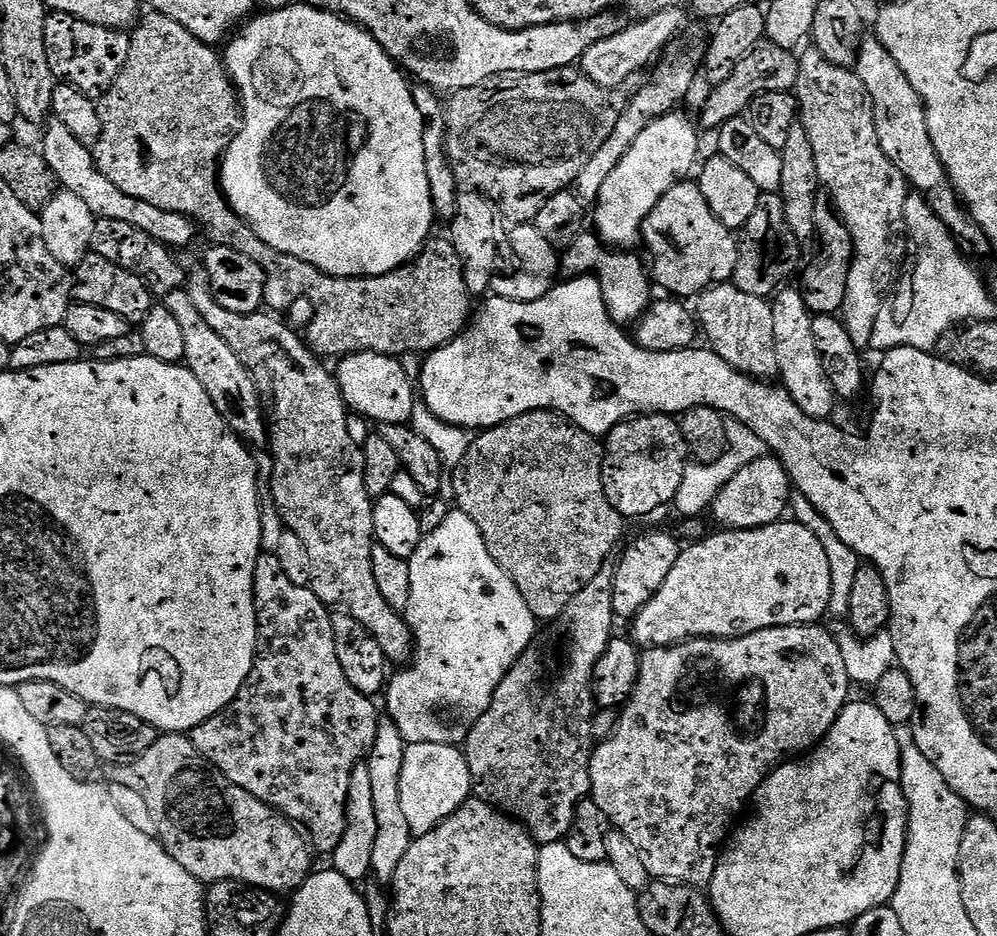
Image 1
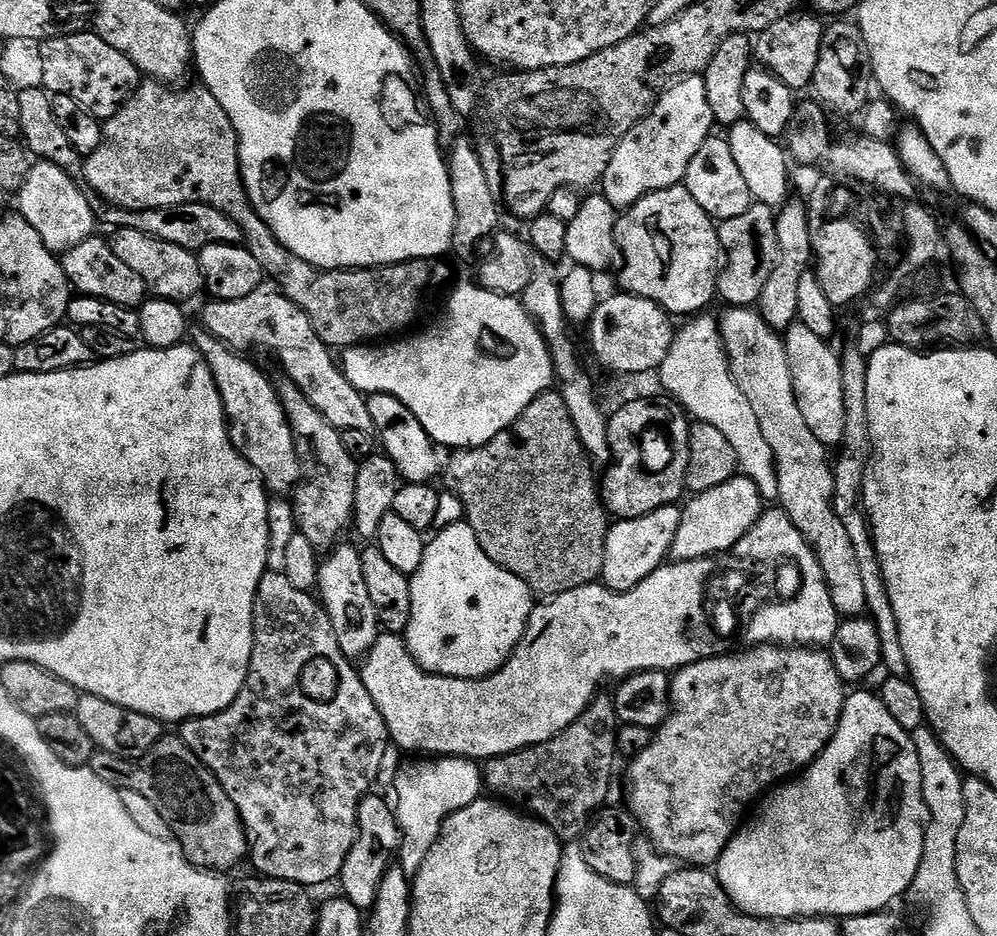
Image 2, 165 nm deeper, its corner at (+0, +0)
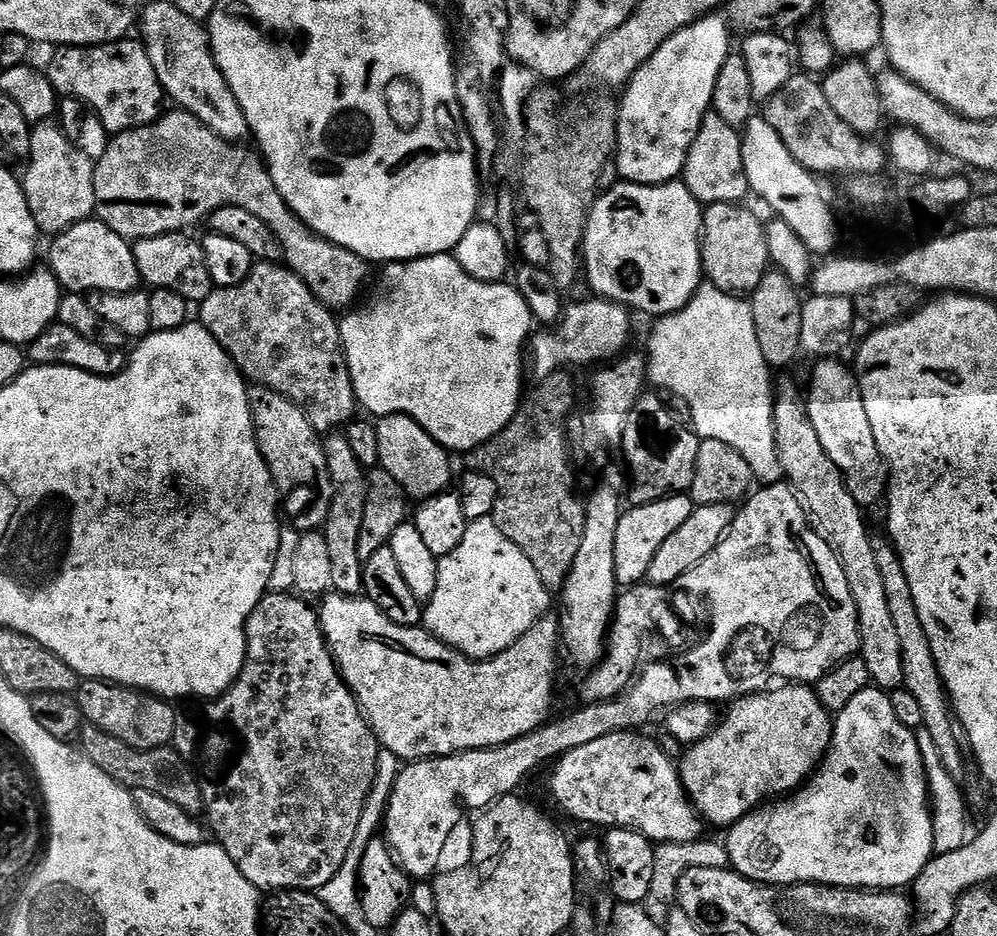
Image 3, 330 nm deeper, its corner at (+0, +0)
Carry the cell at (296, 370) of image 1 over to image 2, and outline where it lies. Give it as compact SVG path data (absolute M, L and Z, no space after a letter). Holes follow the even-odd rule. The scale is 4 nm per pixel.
M284 382L284 385L282 383L279 385L278 391L299 447L304 450L312 448L312 473L309 476L307 473L303 484L294 494L295 523L302 535L317 550L331 550L341 543L340 535L347 528L353 527L356 518L358 460L352 457L351 450L344 445L345 437L340 429L333 426L304 396L304 391L299 385Z

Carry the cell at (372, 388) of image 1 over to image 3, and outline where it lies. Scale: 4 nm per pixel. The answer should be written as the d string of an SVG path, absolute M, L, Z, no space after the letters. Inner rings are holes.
M382 416L379 417L376 428L376 452L380 455L379 467L388 472L398 482L398 486L404 492L405 497L414 498L419 502L427 500L430 496L436 496L449 487L452 480L452 464L448 461L449 453L417 420L411 420L409 416Z

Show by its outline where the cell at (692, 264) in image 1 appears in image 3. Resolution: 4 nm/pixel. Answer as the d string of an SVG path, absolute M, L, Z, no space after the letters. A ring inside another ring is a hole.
M619 182L613 186L609 192L601 191L593 202L592 208L588 211L588 223L584 225L584 242L582 245L582 268L588 272L588 284L593 288L595 295L601 300L613 300L616 304L623 304L625 308L633 313L645 312L651 318L659 318L661 316L669 316L678 310L682 310L682 306L686 306L686 302L690 302L690 298L695 294L702 281L705 279L704 263L702 262L702 249L700 246L700 238L704 231L704 208L700 201L694 198L694 194L690 194L690 190L682 182L669 182L666 184L629 184L627 182Z

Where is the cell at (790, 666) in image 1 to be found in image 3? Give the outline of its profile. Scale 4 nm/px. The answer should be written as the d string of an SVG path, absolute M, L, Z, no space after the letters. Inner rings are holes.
M788 682L771 690L753 692L751 696L731 701L727 708L728 713L725 716L723 713L716 729L702 738L702 742L687 745L683 749L684 757L678 760L681 784L697 815L705 825L713 824L721 830L731 828L765 802L791 794L801 787L820 767L821 760L828 752L834 723L815 691L799 682Z

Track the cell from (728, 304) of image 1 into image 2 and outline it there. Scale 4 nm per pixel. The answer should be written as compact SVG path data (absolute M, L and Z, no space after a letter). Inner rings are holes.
M729 307L727 311L719 323L724 348L728 351L732 373L744 389L776 460L780 471L780 496L784 499L782 507L816 552L841 617L859 617L868 608L859 558L846 526L836 513L834 464L831 459L828 461L829 449L818 442L814 430L810 430L802 416L788 349L781 333L772 328L755 307Z

